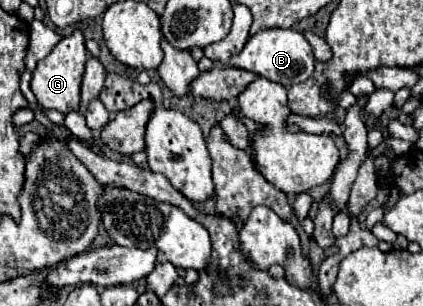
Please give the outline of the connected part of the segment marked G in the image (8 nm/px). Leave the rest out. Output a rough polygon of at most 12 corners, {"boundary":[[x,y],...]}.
{"boundary":[[80,31],[38,61],[30,87],[44,109],[78,111],[88,51]]}

